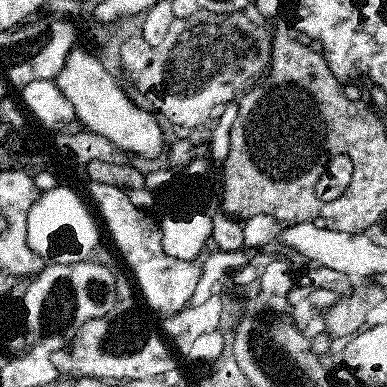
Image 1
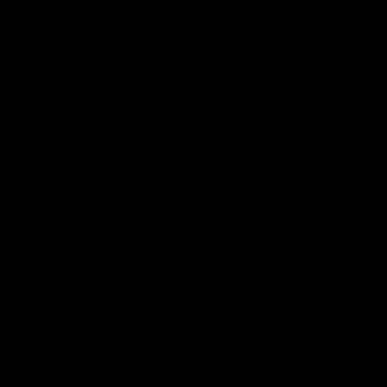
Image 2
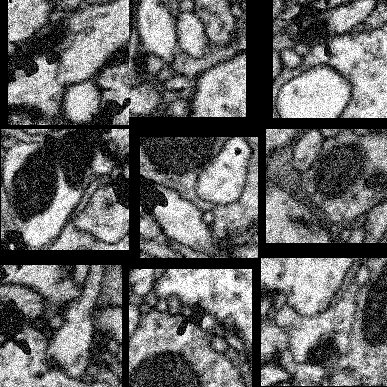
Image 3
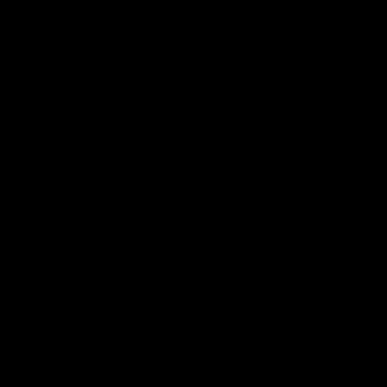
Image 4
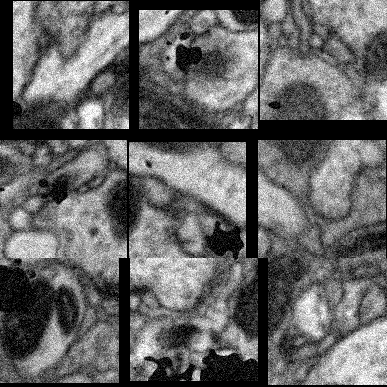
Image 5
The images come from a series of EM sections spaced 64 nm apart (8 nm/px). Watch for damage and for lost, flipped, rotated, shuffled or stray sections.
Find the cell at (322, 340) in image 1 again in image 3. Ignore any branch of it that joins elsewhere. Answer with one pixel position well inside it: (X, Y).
(178, 82)

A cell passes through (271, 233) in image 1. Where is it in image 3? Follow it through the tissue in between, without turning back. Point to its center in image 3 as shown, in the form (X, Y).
(146, 228)

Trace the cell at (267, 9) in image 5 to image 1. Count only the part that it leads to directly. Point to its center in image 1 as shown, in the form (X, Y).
(270, 1)

